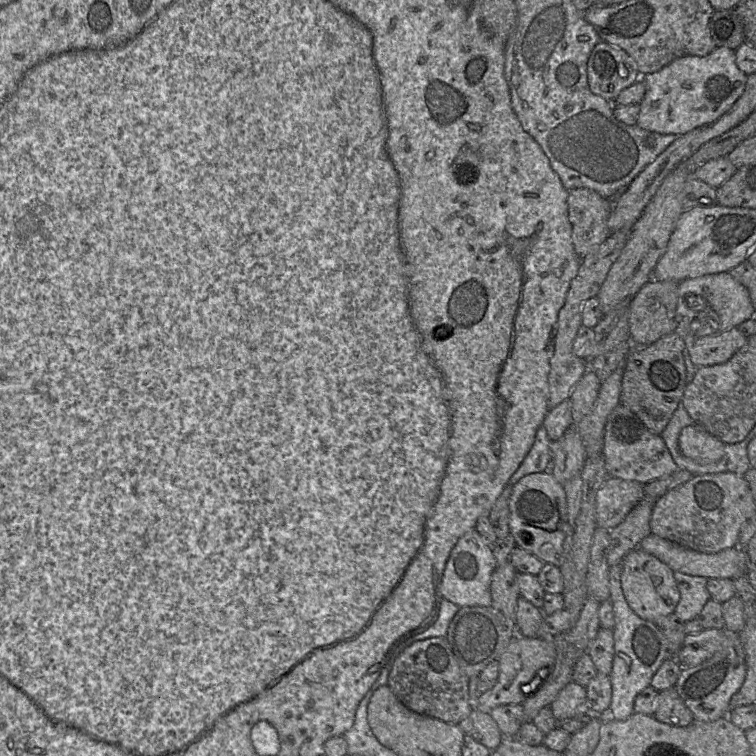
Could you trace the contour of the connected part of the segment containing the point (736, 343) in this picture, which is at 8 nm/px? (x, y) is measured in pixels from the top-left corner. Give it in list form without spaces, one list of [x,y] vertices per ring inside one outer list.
[[[735,328],[696,338],[690,346],[690,357],[697,368],[727,362],[746,343],[745,337]]]

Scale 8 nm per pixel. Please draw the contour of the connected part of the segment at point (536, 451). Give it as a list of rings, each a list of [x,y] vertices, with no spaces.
[[[540,427],[536,433],[534,443],[524,460],[510,477],[508,485],[513,487],[523,477],[549,471],[551,464],[551,443],[544,427]]]

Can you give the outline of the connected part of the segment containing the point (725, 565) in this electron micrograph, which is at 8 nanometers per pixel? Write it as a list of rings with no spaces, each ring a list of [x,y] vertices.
[[[650,533],[640,542],[638,548],[658,558],[673,572],[681,572],[690,576],[702,576],[708,579],[736,579],[746,575],[750,565],[744,548],[739,546],[726,548],[716,553],[701,553]]]

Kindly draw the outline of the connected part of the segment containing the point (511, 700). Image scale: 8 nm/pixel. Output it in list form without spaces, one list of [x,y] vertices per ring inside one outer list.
[[[516,636],[498,659],[499,675],[496,684],[476,697],[474,708],[490,711],[499,705],[522,704],[528,697],[522,692],[522,686],[529,685],[535,677],[543,681],[555,659],[556,646],[553,638]]]

